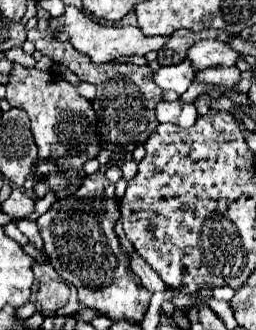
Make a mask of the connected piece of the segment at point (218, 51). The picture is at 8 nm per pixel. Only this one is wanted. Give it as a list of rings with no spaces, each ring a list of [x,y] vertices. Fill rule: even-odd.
[[[217,39],[197,41],[187,51],[187,61],[191,63],[191,67],[195,71],[201,71],[207,67],[217,67],[217,65],[231,67],[231,65],[235,65],[237,57],[239,57],[237,51],[233,51],[227,43],[221,43]]]

